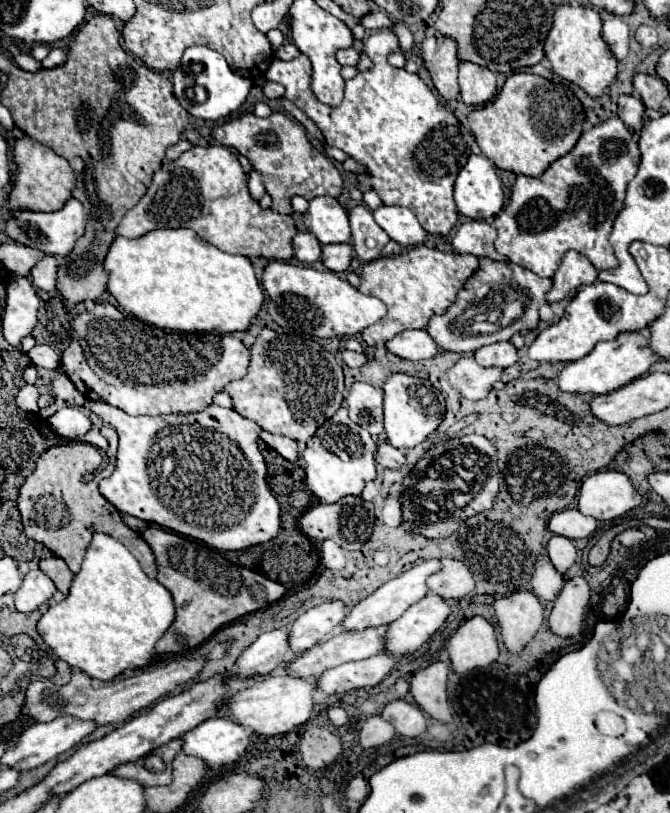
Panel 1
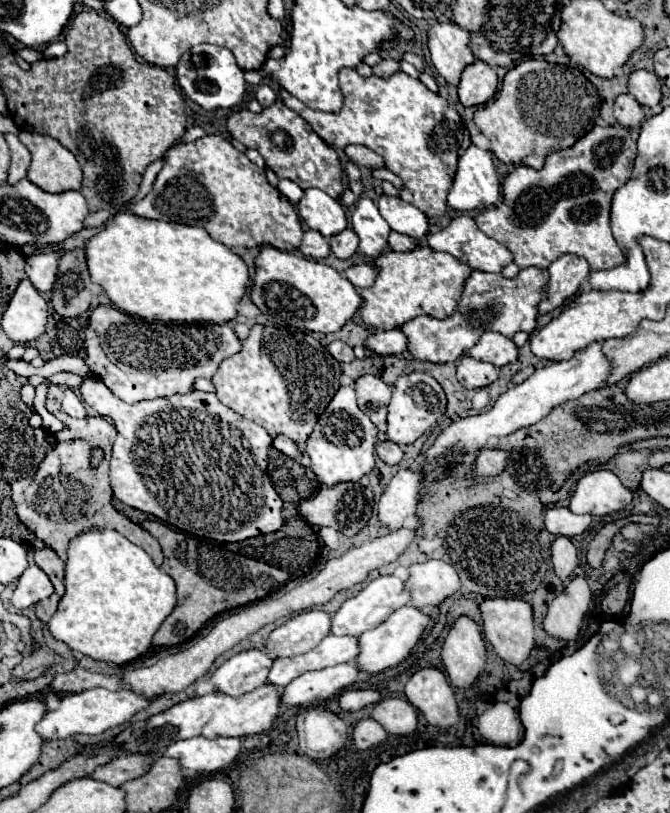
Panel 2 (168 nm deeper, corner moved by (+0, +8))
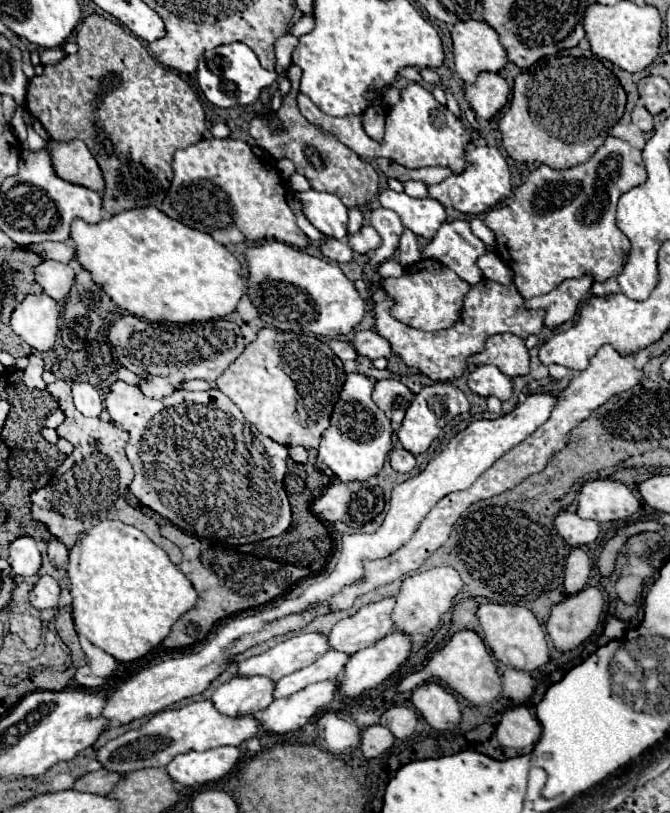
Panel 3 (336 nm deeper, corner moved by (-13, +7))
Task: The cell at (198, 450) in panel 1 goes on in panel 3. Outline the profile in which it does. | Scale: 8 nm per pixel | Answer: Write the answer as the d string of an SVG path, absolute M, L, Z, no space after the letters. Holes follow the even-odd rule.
M117 380L105 394L105 406L115 424L131 436L125 446L127 458L135 470L129 490L143 506L169 518L187 534L219 540L231 536L231 544L235 546L273 538L289 528L291 508L283 488L287 446L263 436L219 388L207 392L177 390L167 398L153 400L145 398L137 386Z

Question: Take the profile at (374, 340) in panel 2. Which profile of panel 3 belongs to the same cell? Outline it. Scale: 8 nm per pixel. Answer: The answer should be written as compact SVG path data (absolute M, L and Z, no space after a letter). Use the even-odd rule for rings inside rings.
M369 330L369 332L357 332L353 338L353 346L357 348L357 352L369 360L375 358L391 358L395 356L391 344L387 340L383 340L383 336L379 336L377 332Z

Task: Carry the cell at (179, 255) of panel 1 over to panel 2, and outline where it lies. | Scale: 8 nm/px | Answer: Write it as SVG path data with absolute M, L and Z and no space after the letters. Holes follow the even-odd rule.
M128 211L118 213L112 223L106 223L104 229L90 237L84 251L90 279L102 285L108 299L120 311L146 321L208 321L216 324L232 321L236 317L236 303L242 299L250 283L246 263L226 245L214 241L206 229L146 219Z

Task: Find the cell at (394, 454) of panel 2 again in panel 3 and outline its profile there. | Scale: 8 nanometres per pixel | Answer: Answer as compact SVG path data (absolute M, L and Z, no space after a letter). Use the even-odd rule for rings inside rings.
M401 446L391 450L389 462L397 472L411 472L415 468L415 456L411 452L407 452L405 448L401 448Z

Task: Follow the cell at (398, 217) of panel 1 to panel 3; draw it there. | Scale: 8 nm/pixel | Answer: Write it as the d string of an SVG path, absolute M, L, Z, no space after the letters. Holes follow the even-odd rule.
M383 190L379 194L379 202L383 208L389 208L399 214L405 228L409 228L415 236L431 240L439 226L445 222L445 208L433 198L411 198L405 192Z

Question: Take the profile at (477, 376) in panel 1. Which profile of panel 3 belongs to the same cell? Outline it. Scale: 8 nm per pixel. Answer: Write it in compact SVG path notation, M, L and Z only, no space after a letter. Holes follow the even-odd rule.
M477 366L469 374L469 388L479 396L497 396L499 400L507 400L513 392L513 382L495 366Z

